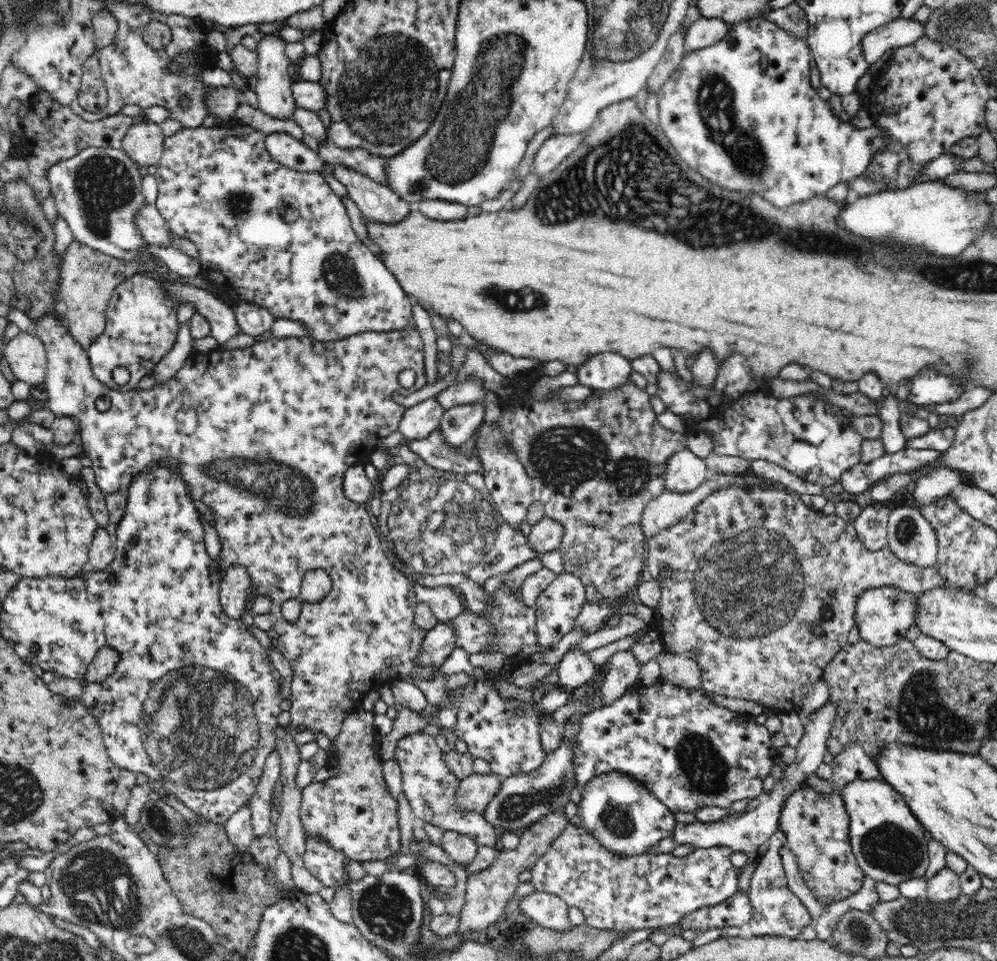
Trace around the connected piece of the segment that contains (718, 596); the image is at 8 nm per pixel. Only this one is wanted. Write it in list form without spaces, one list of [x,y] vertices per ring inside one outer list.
[[[778,483],[778,489],[766,489],[760,485],[736,485],[724,486],[714,490],[710,496],[706,496],[700,501],[692,512],[681,518],[676,525],[662,530],[656,536],[647,539],[647,557],[645,558],[645,568],[651,574],[652,579],[658,580],[660,569],[664,564],[668,564],[675,573],[668,578],[662,579],[660,583],[661,597],[659,605],[655,609],[653,627],[663,640],[663,646],[668,648],[672,654],[682,654],[693,652],[696,654],[701,672],[700,690],[710,696],[728,696],[730,698],[743,698],[759,702],[767,712],[784,712],[800,710],[801,702],[808,696],[814,683],[818,683],[824,674],[828,664],[834,660],[836,653],[848,642],[850,630],[856,626],[856,600],[858,596],[868,588],[896,587],[903,591],[918,595],[928,592],[932,588],[948,586],[946,580],[938,574],[934,566],[922,567],[912,562],[904,562],[890,550],[884,547],[877,551],[868,550],[856,533],[854,522],[844,521],[835,514],[825,516],[822,511],[807,507],[800,499],[800,494],[790,491]]]

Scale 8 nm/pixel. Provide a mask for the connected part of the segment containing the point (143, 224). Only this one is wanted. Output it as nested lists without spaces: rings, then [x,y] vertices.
[[[145,203],[138,210],[134,223],[136,223],[136,227],[147,244],[172,246],[173,232],[166,219],[159,213],[156,205]]]

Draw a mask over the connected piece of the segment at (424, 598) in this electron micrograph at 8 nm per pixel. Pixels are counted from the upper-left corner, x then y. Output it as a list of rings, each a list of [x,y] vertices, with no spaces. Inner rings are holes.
[[[416,584],[415,593],[417,602],[428,605],[440,623],[448,623],[466,611],[459,592],[453,587],[426,588]]]

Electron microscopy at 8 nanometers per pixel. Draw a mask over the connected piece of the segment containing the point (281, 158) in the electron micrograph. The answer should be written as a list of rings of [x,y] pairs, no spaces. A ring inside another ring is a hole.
[[[273,132],[265,135],[264,144],[268,154],[276,162],[300,172],[321,172],[322,161],[314,150],[302,140],[287,132]]]

